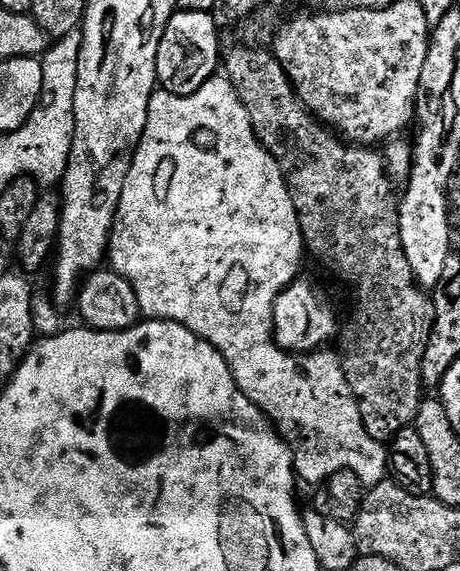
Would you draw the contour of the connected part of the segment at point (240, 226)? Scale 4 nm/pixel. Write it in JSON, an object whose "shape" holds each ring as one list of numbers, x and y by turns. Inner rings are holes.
{"shape":[[215,74,200,90,187,96,177,96,171,92,155,91,148,106,148,126,144,126,144,134,134,149,134,161,130,163,126,185,118,203,116,217,117,227,122,228,122,240,126,243,126,252,111,251,108,264,115,272,119,272,136,290,136,300,140,302,142,316,151,320,171,320,192,330,201,340,206,340,224,358,232,378,238,389,266,415,266,419,274,425,279,436,286,441,290,453,294,456,294,470,299,481,311,486,324,485,327,479,338,471,350,470,359,476,365,487,371,488,387,477,389,469,389,453,387,447,379,440,372,438,360,417,359,404,354,401,352,390,346,381,342,369,342,361,334,350,316,352,286,352,274,340,274,303,279,294,290,284,299,279,298,272,305,255,305,244,299,230,299,216,292,203,291,192,284,182,284,174,280,166,268,154,268,150,260,143,254,133,252,122,248,118,248,110,240,102,232,82,225,75]]}

